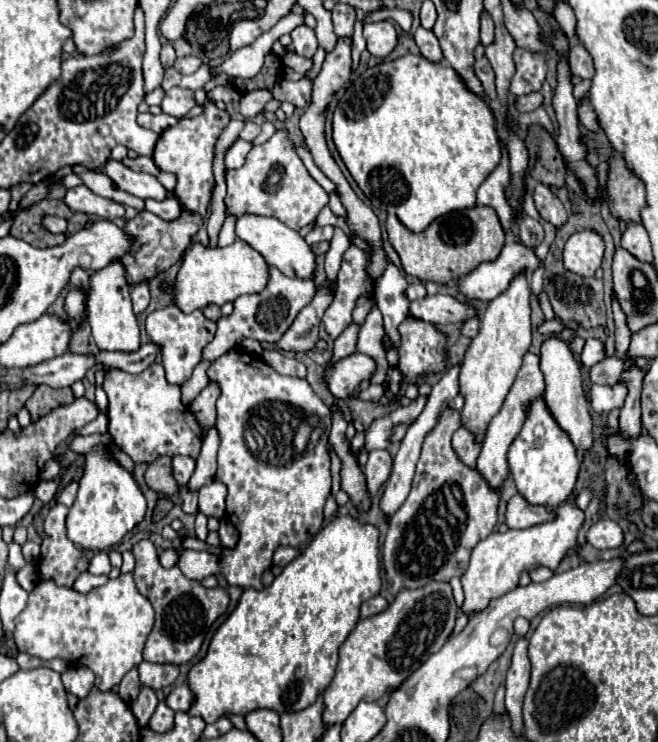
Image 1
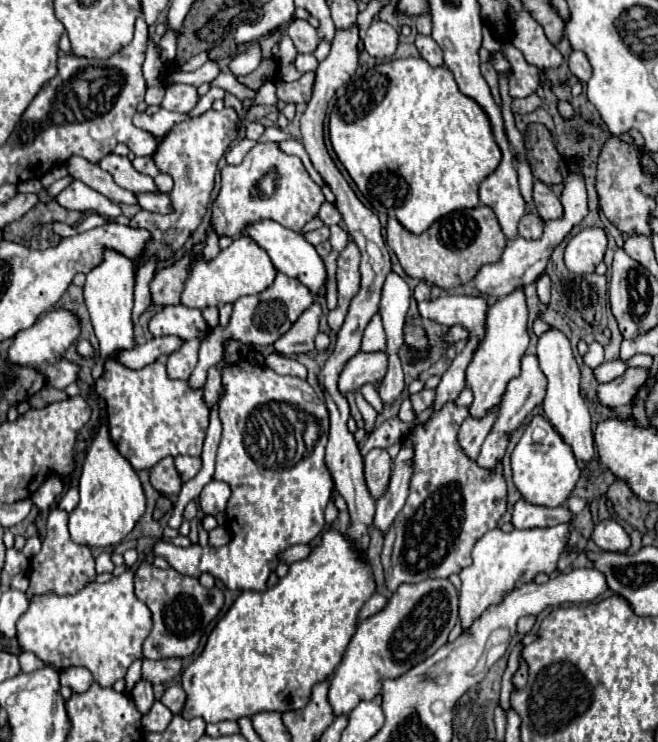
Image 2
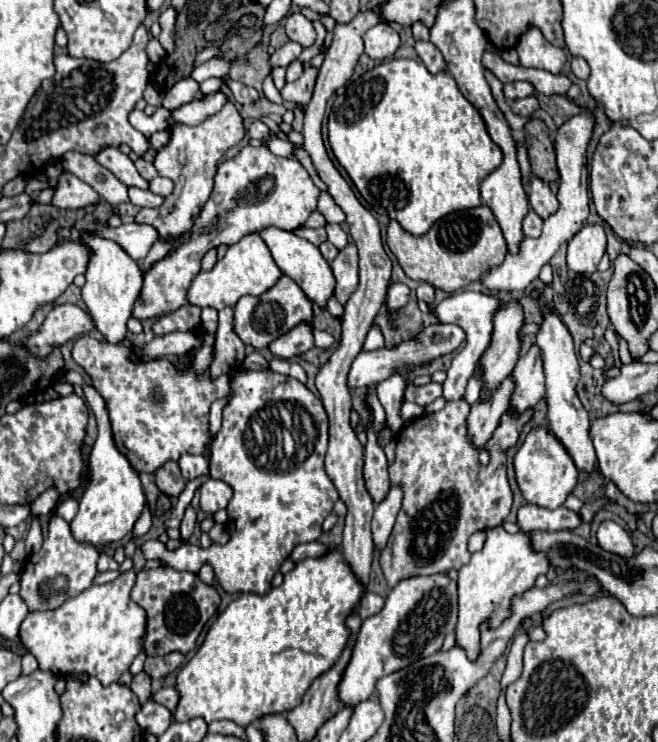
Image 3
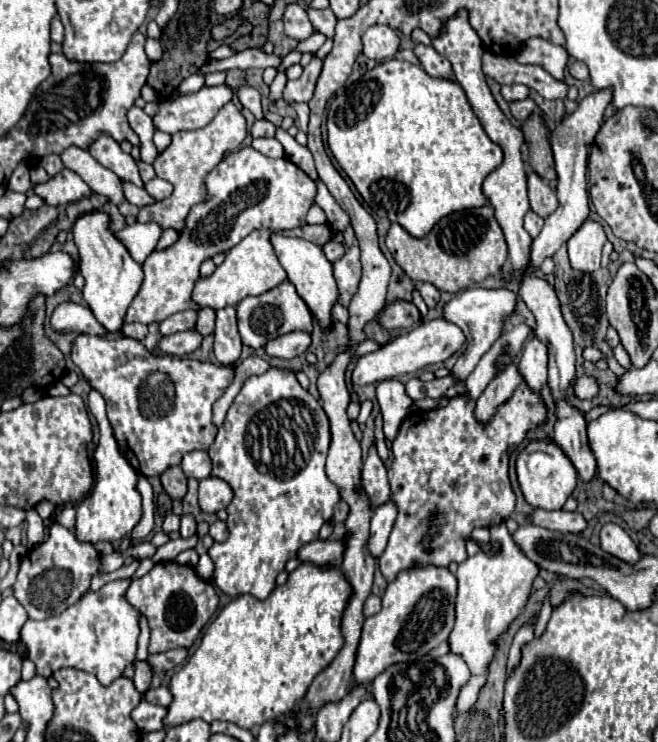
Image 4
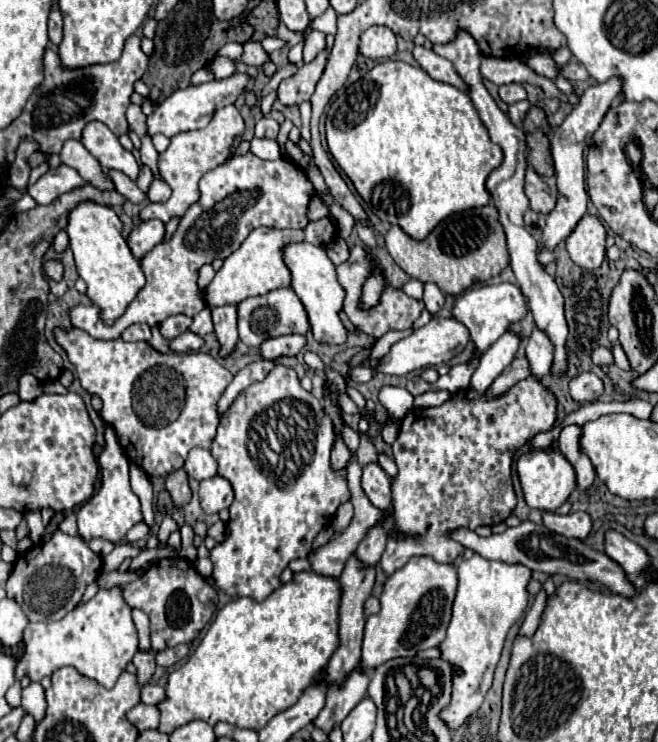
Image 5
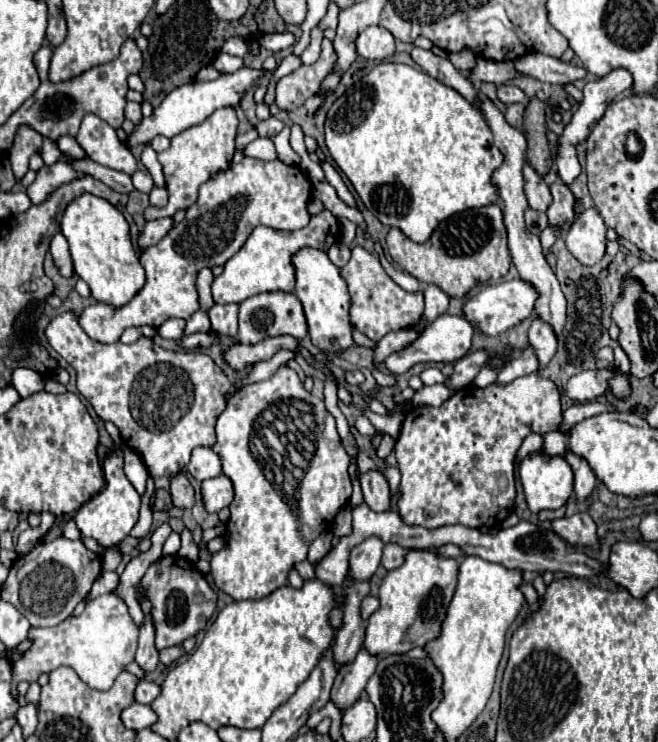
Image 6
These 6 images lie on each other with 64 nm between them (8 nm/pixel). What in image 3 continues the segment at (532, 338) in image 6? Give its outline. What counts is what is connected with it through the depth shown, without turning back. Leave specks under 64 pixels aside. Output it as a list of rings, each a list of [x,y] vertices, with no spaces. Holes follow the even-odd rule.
[[[532,346],[526,356],[522,356],[512,372],[514,390],[510,396],[510,410],[522,414],[534,408],[546,394],[544,368],[540,368],[540,352]]]

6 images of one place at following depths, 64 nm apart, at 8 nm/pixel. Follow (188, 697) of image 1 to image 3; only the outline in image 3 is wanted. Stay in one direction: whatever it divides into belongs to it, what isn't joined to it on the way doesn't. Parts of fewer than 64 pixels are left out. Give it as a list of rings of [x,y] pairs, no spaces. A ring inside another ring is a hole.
[[[162,688],[160,692],[156,692],[154,696],[152,696],[152,700],[156,700],[158,704],[162,704],[162,706],[166,706],[170,712],[174,712],[176,710],[176,704],[178,704],[178,690],[176,688]]]

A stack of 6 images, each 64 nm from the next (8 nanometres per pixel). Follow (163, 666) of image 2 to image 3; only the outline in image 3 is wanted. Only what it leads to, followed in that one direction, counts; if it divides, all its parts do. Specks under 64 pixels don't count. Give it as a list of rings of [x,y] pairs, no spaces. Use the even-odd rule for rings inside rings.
[[[170,652],[168,656],[148,656],[144,664],[144,672],[150,678],[166,678],[176,668],[180,668],[182,662],[184,662],[184,654],[180,652]]]

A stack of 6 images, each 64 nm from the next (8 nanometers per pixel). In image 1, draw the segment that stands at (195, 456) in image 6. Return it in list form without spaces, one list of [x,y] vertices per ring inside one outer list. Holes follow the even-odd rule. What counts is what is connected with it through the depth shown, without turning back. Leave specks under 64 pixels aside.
[[[174,456],[172,458],[172,476],[176,478],[178,486],[188,484],[188,480],[194,472],[194,466],[196,466],[196,462],[190,456]]]

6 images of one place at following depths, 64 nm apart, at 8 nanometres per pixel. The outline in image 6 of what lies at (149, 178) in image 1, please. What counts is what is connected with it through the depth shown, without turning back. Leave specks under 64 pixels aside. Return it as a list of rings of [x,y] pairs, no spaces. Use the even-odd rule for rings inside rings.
[[[88,114],[82,120],[76,140],[94,162],[130,176],[136,172],[136,158],[132,152],[118,140],[116,130],[112,130],[112,126],[98,116]]]

